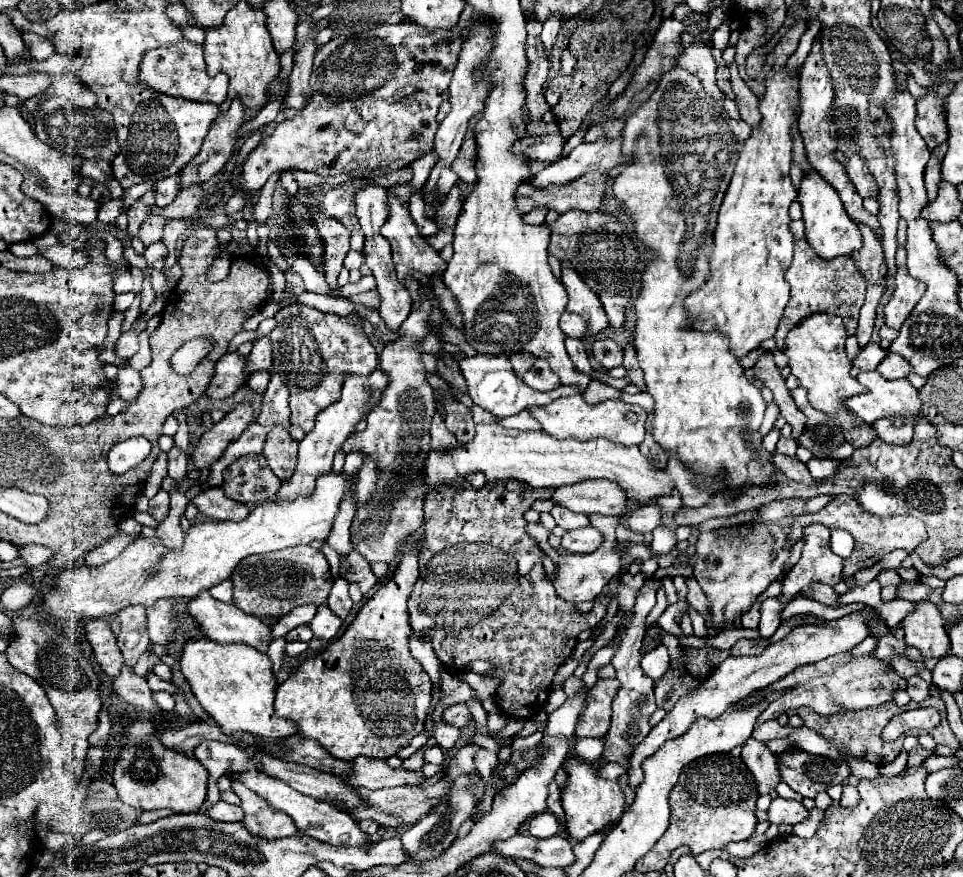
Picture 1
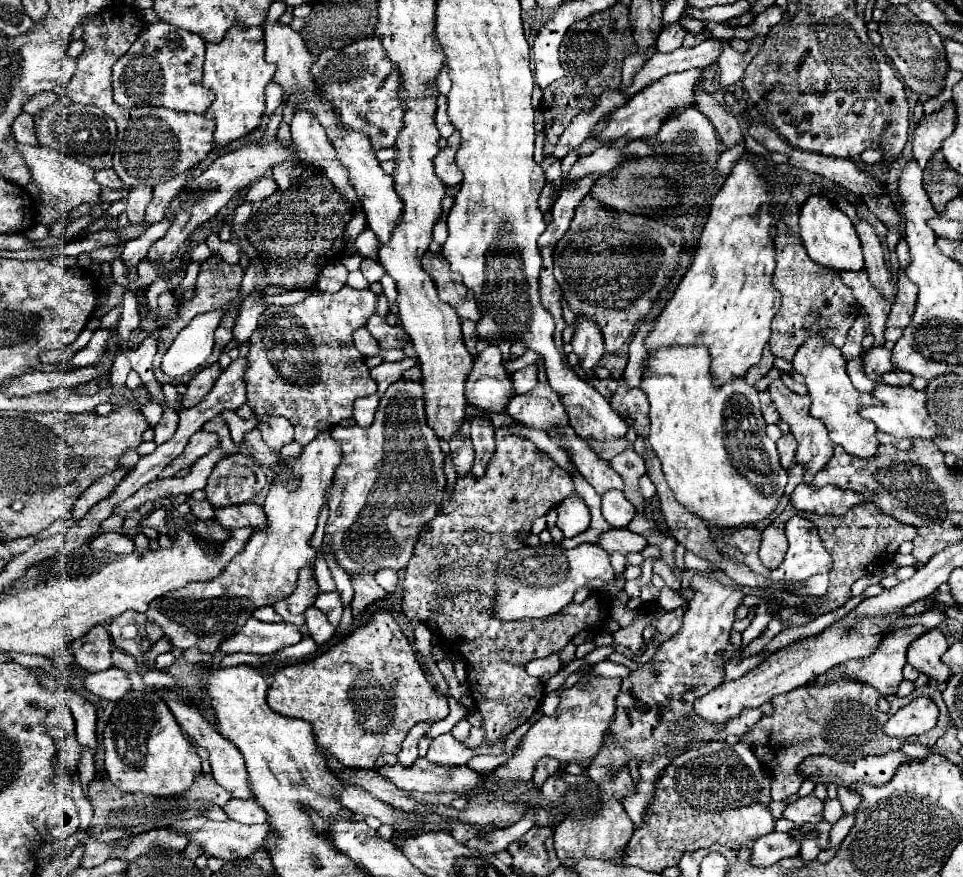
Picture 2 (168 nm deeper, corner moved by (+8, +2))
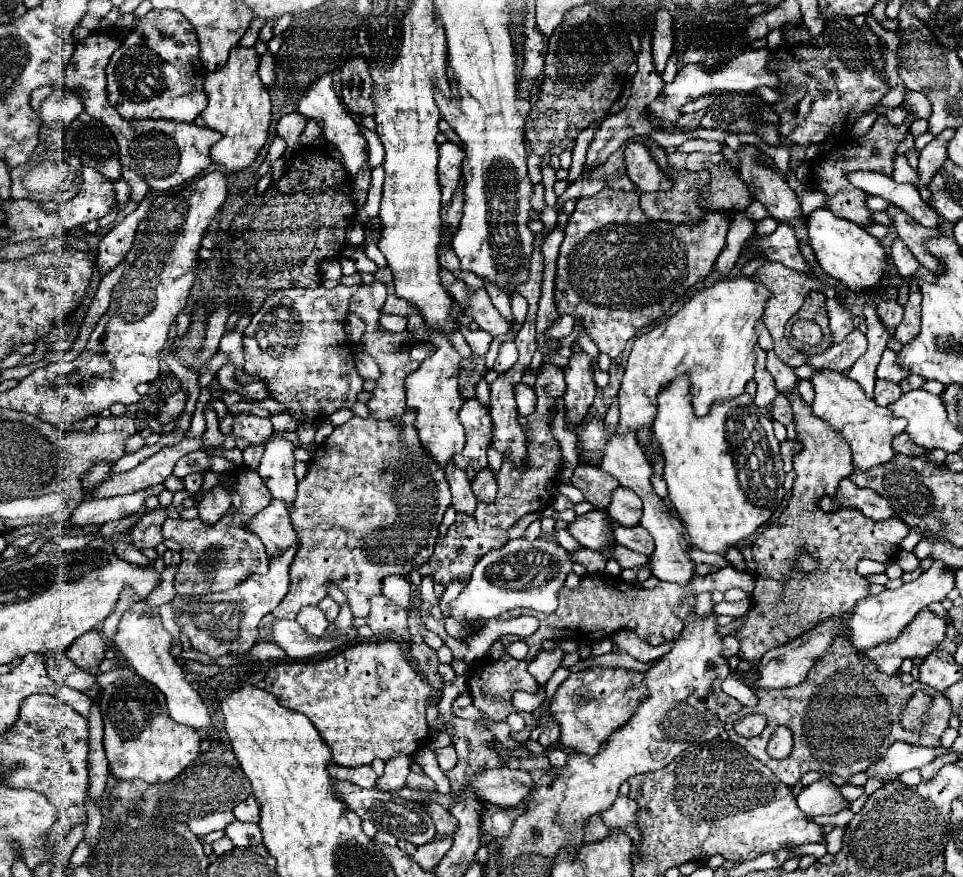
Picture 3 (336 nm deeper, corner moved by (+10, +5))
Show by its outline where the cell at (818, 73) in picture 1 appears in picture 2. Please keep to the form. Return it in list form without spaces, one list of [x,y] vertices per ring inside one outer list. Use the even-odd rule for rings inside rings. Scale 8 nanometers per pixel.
[[[860,218],[860,222],[854,224],[856,230],[858,230],[858,236],[862,240],[862,250],[864,250],[864,260],[866,260],[866,270],[868,270],[868,278],[872,282],[872,286],[890,302],[894,304],[894,284],[890,282],[892,280],[892,274],[886,266],[886,260],[884,260],[884,252],[882,252],[882,244],[874,232],[874,228],[864,222]]]

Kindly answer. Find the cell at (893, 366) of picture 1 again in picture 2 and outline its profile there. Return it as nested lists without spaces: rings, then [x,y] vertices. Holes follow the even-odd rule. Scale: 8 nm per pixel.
[[[896,370],[892,374],[884,374],[884,378],[882,378],[882,382],[890,384],[890,386],[908,386],[908,384],[912,384],[912,380],[914,380],[912,374],[904,374],[900,370]]]

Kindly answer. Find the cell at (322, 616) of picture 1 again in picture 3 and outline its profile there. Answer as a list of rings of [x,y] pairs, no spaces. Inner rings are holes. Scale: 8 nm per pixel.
[[[302,607],[296,621],[310,633],[310,635],[322,635],[326,631],[328,619],[322,615],[318,607]]]

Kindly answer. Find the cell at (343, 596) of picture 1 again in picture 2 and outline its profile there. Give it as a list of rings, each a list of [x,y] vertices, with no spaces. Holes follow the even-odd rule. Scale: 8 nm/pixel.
[[[322,592],[322,594],[318,594],[314,606],[320,608],[328,616],[328,620],[330,620],[330,624],[334,628],[338,628],[340,616],[342,616],[342,602],[340,602],[340,594],[338,592],[328,592],[328,594]]]

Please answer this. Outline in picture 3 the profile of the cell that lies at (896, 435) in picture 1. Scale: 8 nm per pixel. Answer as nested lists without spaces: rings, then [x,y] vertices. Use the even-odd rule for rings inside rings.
[[[906,433],[896,435],[892,447],[894,447],[896,453],[902,453],[902,455],[924,455],[926,453],[924,447],[918,447],[916,443],[910,443],[910,437],[906,437]]]

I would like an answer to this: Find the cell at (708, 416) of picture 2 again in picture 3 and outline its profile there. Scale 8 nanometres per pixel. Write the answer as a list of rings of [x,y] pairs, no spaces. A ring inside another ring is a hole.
[[[680,375],[678,379],[672,379],[666,387],[662,387],[662,391],[658,393],[658,413],[654,417],[654,425],[652,425],[652,433],[654,433],[654,439],[658,441],[660,445],[660,451],[662,451],[662,457],[664,457],[664,481],[668,485],[668,497],[672,501],[672,505],[676,507],[680,519],[686,523],[686,531],[690,535],[690,541],[694,543],[694,547],[702,549],[702,551],[712,551],[712,553],[720,553],[724,555],[724,551],[736,543],[740,543],[742,539],[748,539],[762,523],[766,523],[770,519],[770,515],[774,513],[774,509],[782,503],[784,499],[784,469],[782,469],[782,459],[780,459],[780,443],[776,441],[774,433],[772,433],[772,421],[756,407],[754,403],[754,397],[748,395],[748,393],[742,393],[734,399],[724,399],[722,403],[716,403],[714,407],[710,407],[710,413],[704,415],[704,417],[696,417],[694,415],[694,407],[692,407],[692,397],[690,395],[690,379],[688,375]]]

